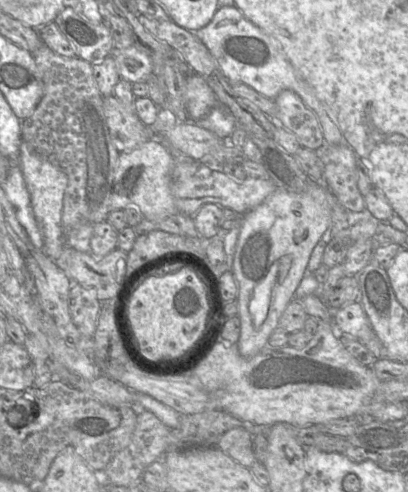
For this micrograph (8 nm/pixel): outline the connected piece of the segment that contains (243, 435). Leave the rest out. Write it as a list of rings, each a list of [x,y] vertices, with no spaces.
[[[233,428],[219,438],[216,447],[242,466],[250,468],[256,461],[252,437],[245,428]]]

